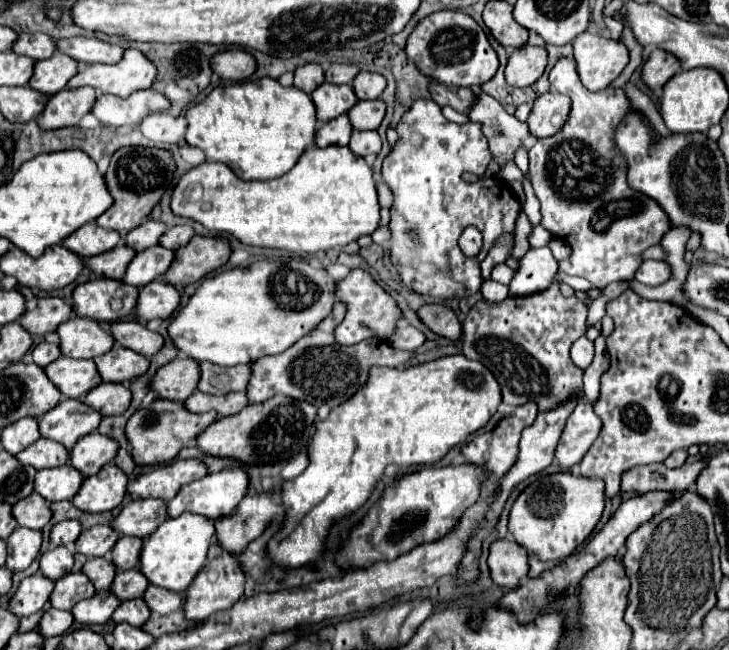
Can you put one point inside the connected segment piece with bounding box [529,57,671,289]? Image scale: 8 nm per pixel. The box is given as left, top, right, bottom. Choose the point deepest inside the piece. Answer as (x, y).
(580, 177)

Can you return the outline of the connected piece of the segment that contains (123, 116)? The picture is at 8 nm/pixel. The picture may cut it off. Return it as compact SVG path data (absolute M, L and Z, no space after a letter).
M145 89L145 91L135 91L127 99L101 95L95 101L91 113L105 127L121 127L121 125L139 123L143 117L147 117L147 113L167 111L167 109L169 109L169 101L163 93Z

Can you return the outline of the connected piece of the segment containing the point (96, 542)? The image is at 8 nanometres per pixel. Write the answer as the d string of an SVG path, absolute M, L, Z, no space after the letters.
M95 525L81 531L79 539L75 541L75 553L81 553L85 557L107 557L117 539L119 537L115 537L109 525Z

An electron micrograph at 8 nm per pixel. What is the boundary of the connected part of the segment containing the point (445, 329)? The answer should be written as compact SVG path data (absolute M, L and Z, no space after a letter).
M423 305L417 309L419 321L429 327L433 333L457 341L461 339L461 323L457 321L455 313L445 305Z

